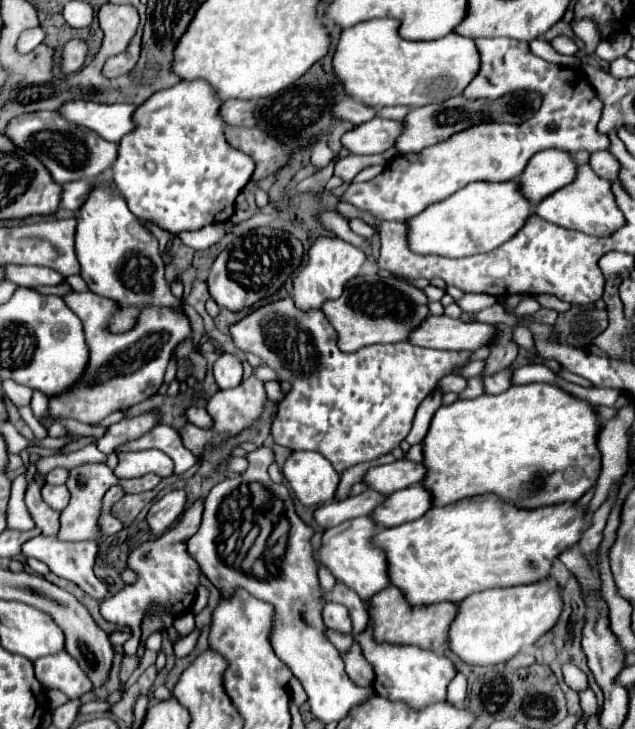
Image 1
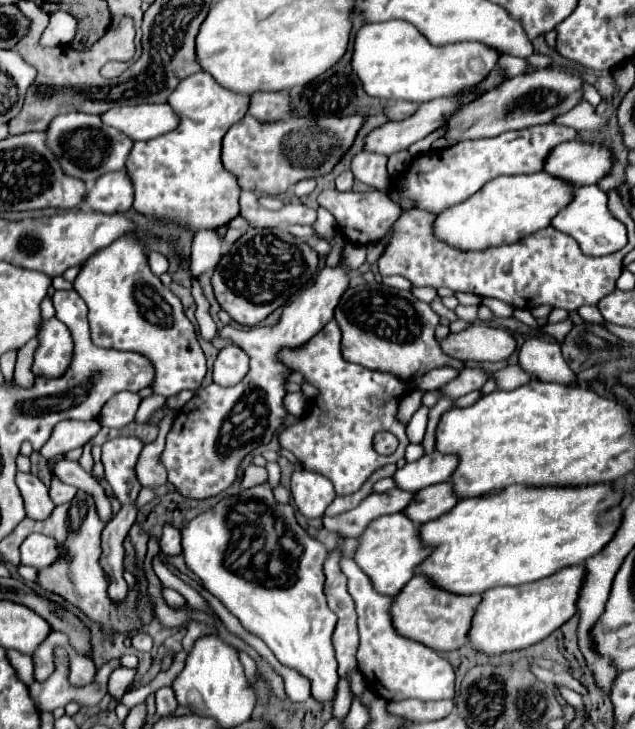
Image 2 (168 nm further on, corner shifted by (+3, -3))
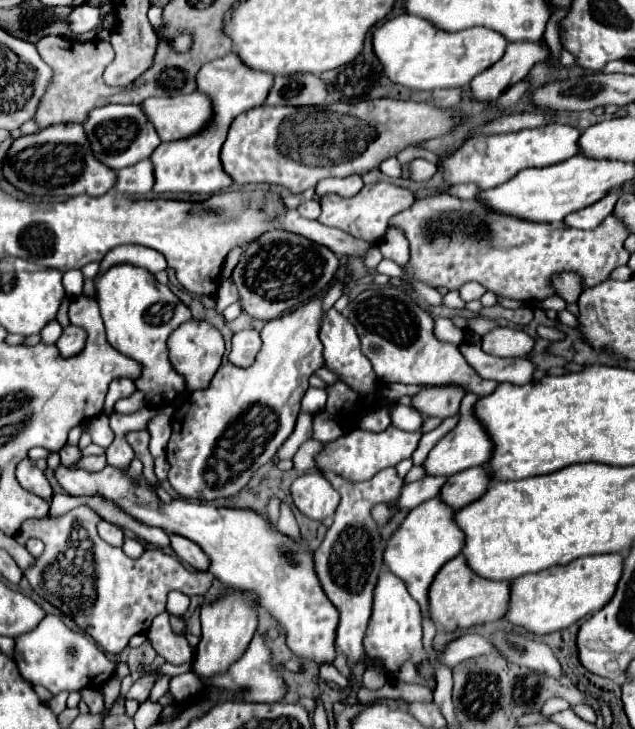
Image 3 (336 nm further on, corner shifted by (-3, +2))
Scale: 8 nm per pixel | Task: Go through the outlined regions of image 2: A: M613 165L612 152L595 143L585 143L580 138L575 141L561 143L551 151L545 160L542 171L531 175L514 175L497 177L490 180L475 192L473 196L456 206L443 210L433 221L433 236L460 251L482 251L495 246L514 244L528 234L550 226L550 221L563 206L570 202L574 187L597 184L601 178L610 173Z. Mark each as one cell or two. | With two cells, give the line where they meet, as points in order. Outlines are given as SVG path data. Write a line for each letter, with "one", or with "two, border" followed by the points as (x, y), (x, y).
A: two, border (541, 171), (553, 175), (573, 187)

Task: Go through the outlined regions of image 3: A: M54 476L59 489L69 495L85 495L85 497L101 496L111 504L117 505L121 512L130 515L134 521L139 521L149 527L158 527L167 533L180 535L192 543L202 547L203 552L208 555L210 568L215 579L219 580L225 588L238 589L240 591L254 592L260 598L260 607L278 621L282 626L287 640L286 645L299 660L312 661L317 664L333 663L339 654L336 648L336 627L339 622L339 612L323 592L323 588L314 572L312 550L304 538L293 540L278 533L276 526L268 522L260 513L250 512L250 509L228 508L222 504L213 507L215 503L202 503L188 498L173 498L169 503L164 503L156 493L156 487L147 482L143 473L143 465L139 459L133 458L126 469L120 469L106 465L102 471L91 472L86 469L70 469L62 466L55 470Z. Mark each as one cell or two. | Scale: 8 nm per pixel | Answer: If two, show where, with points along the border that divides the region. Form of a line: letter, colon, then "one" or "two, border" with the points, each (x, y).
A: one

